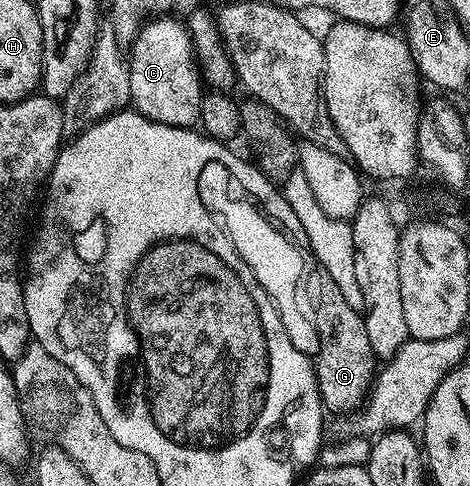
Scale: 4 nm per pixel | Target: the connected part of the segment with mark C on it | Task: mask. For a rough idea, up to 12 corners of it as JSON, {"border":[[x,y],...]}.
{"border":[[150,18],[127,59],[131,103],[159,125],[201,118],[190,28]]}

